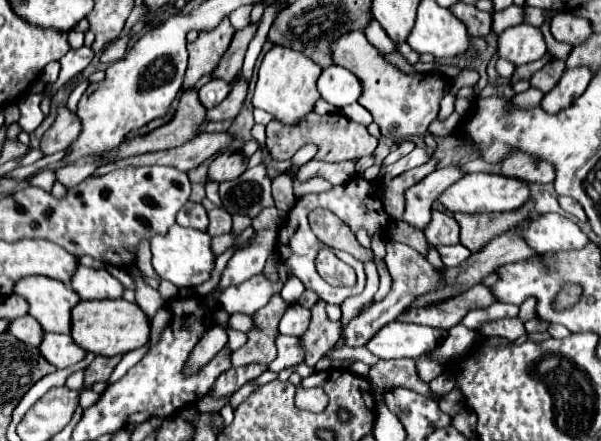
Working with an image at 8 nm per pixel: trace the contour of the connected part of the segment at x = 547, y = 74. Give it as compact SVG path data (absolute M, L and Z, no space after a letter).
M552 59L552 61L548 61L540 71L536 71L536 73L532 75L530 85L536 87L536 89L540 89L542 93L548 93L548 91L560 81L564 69L566 69L566 63L564 63L562 59Z

